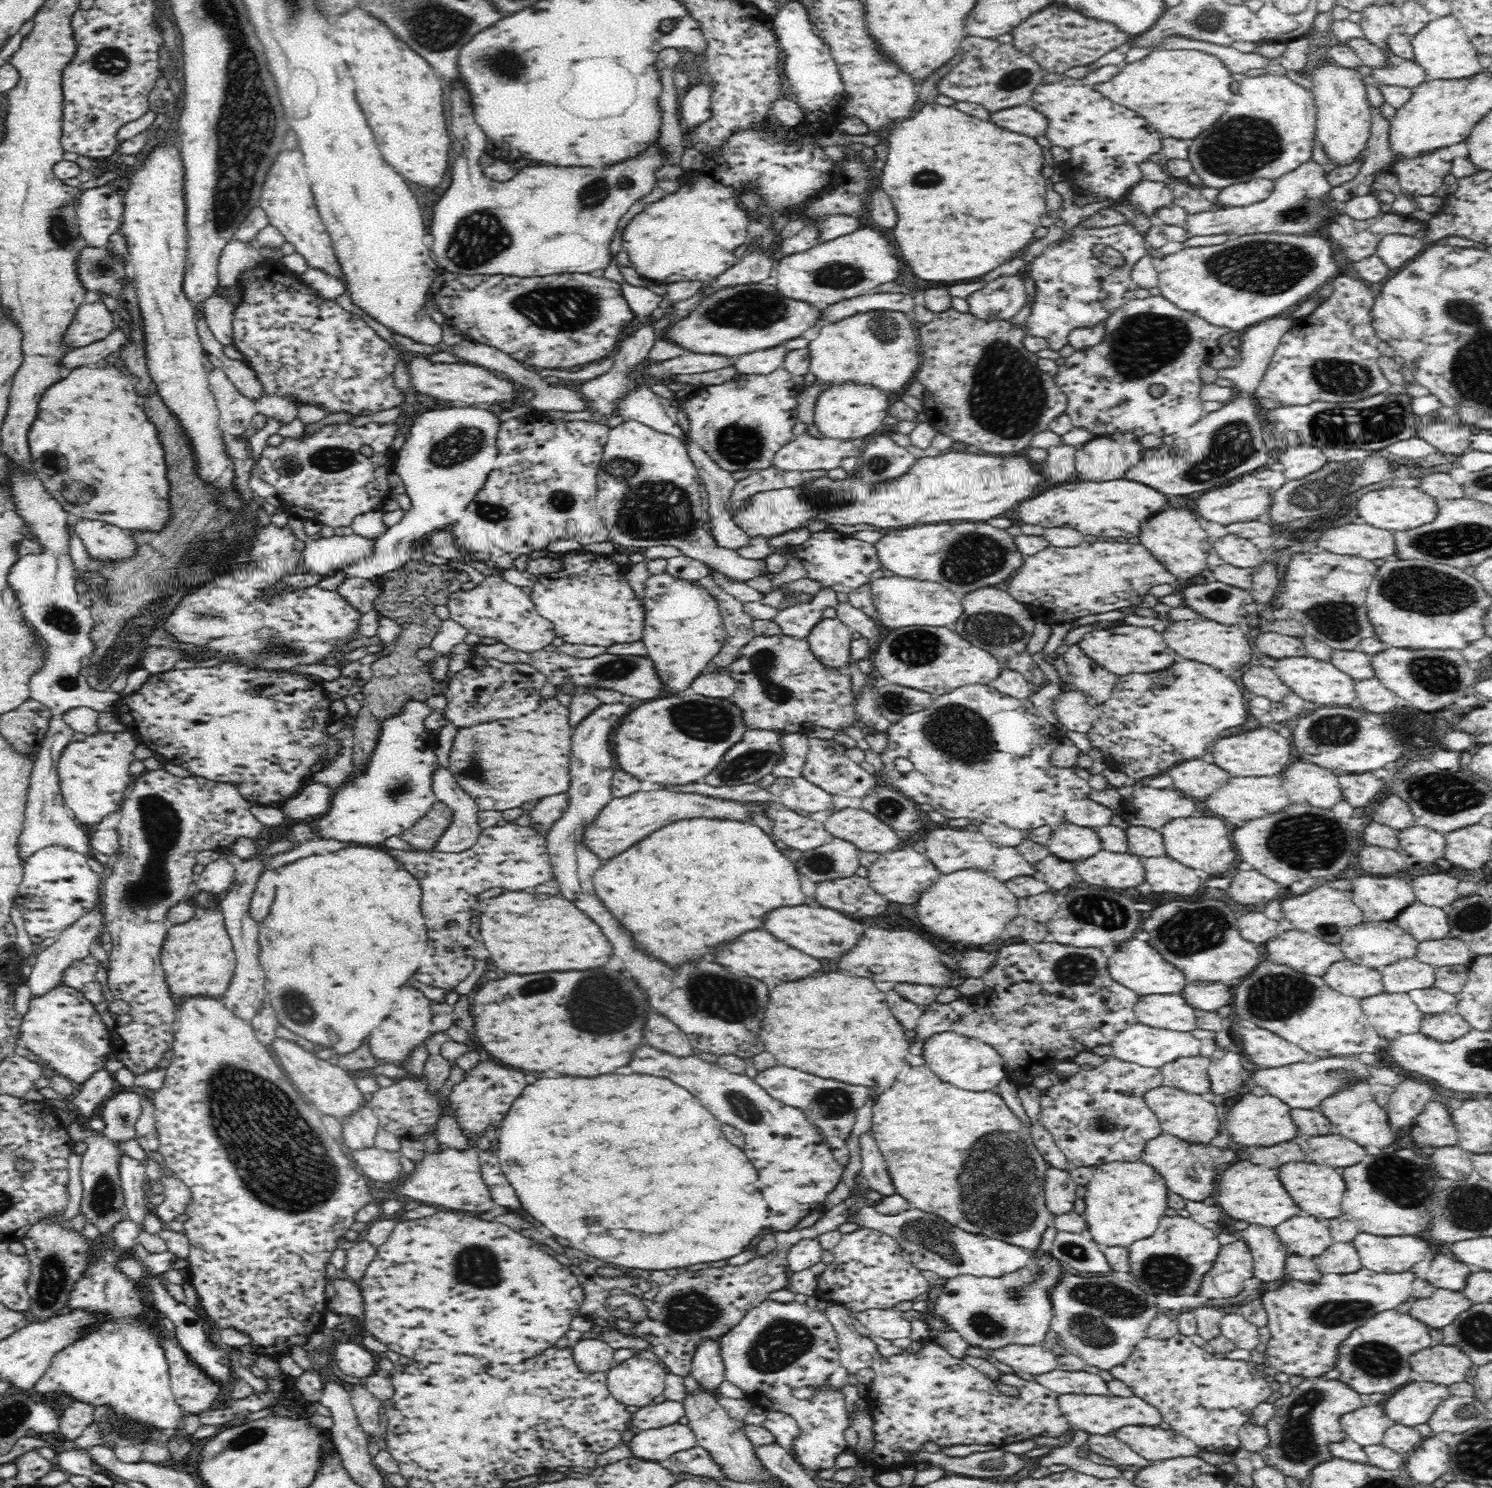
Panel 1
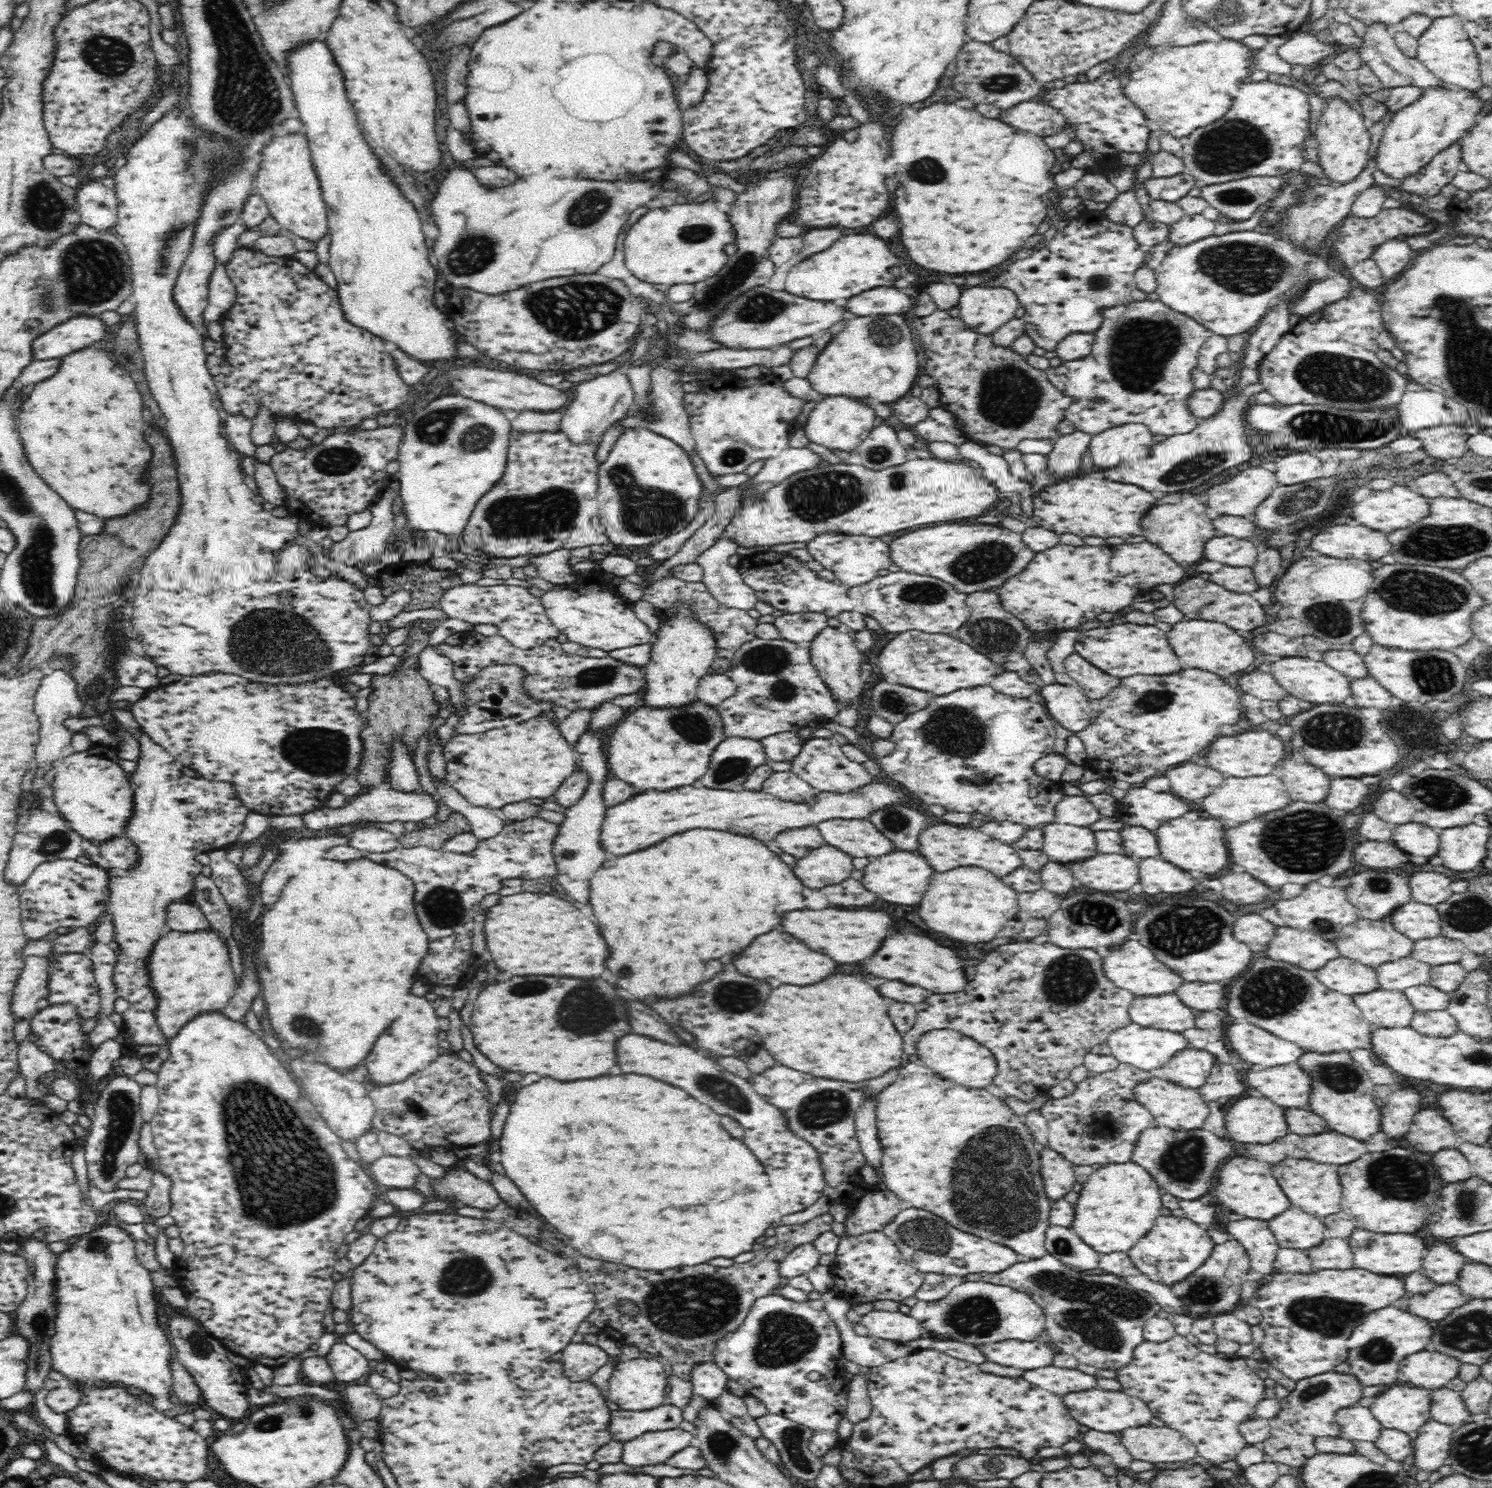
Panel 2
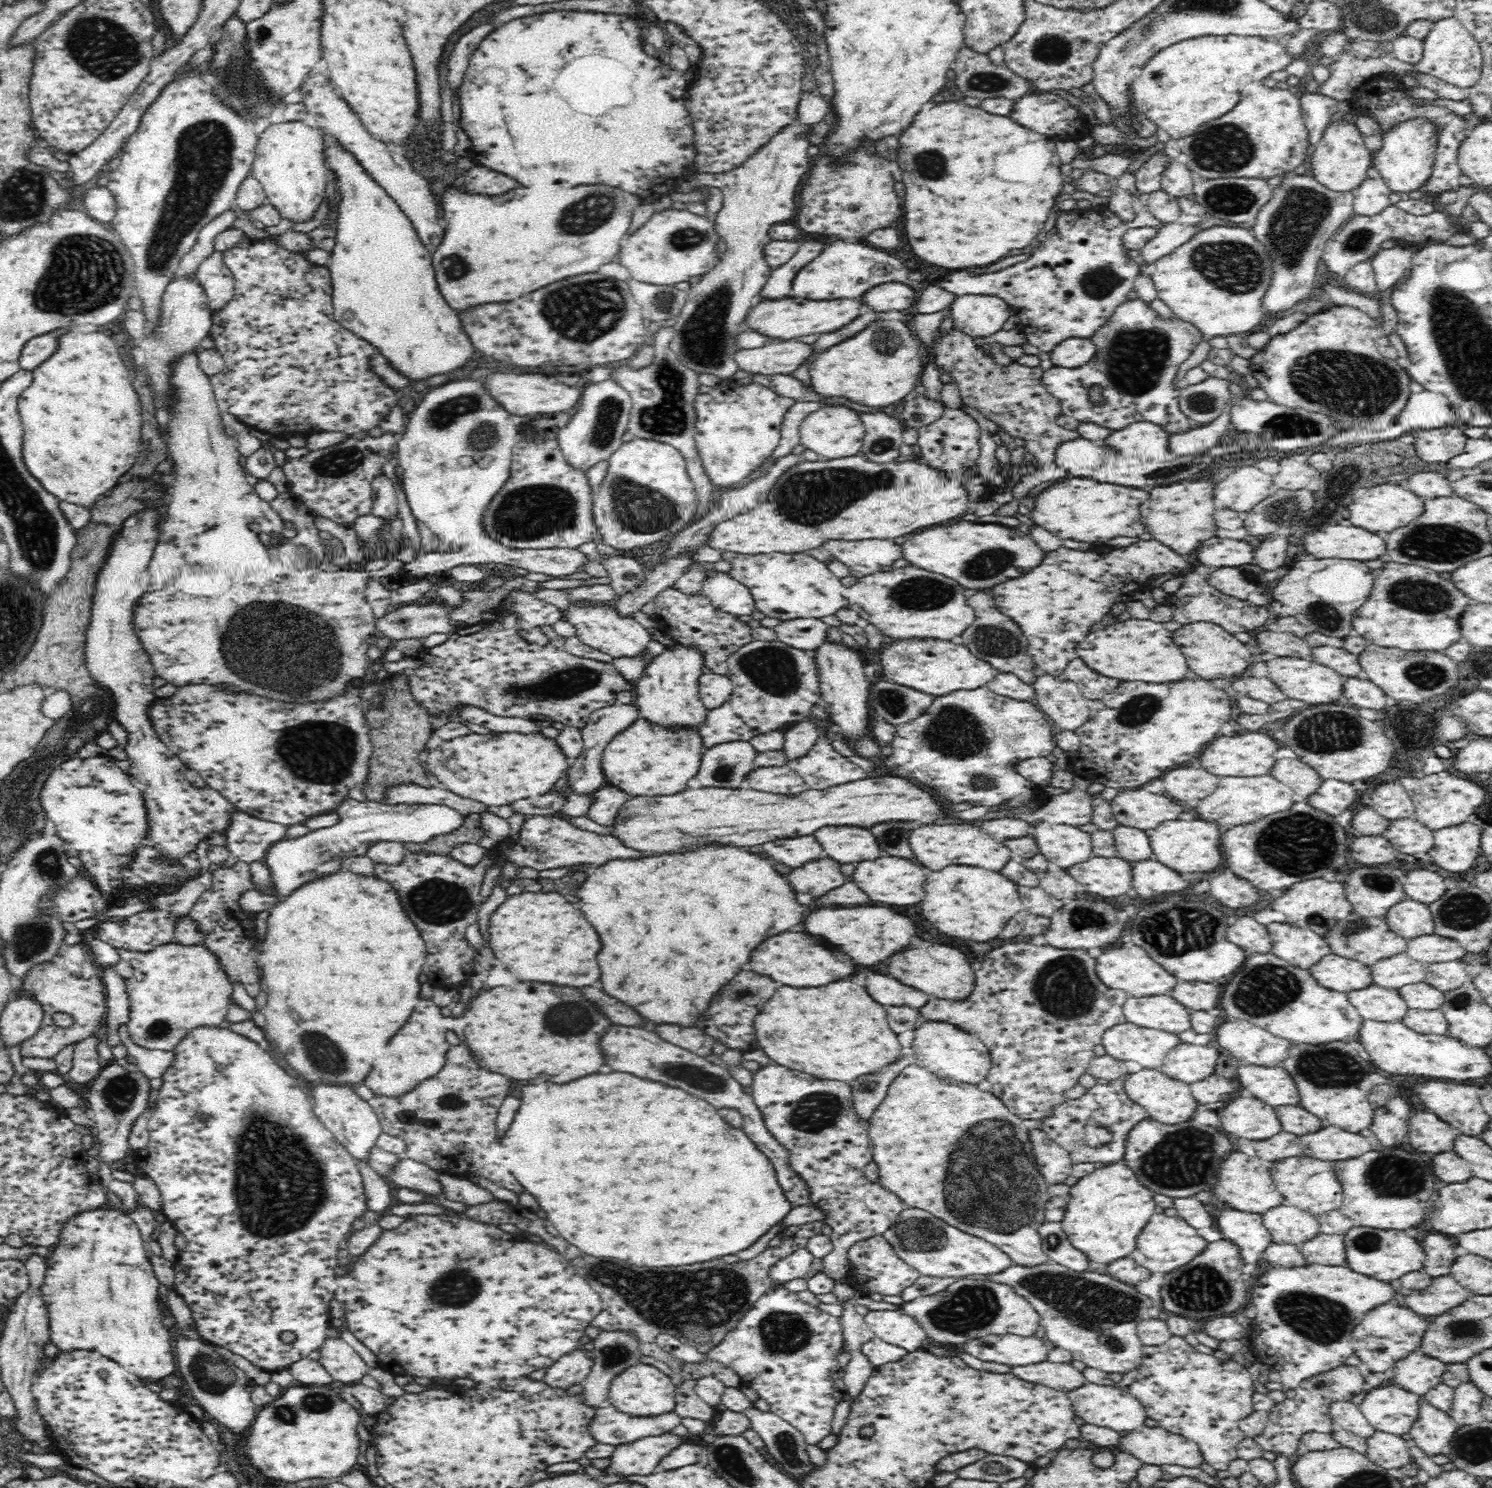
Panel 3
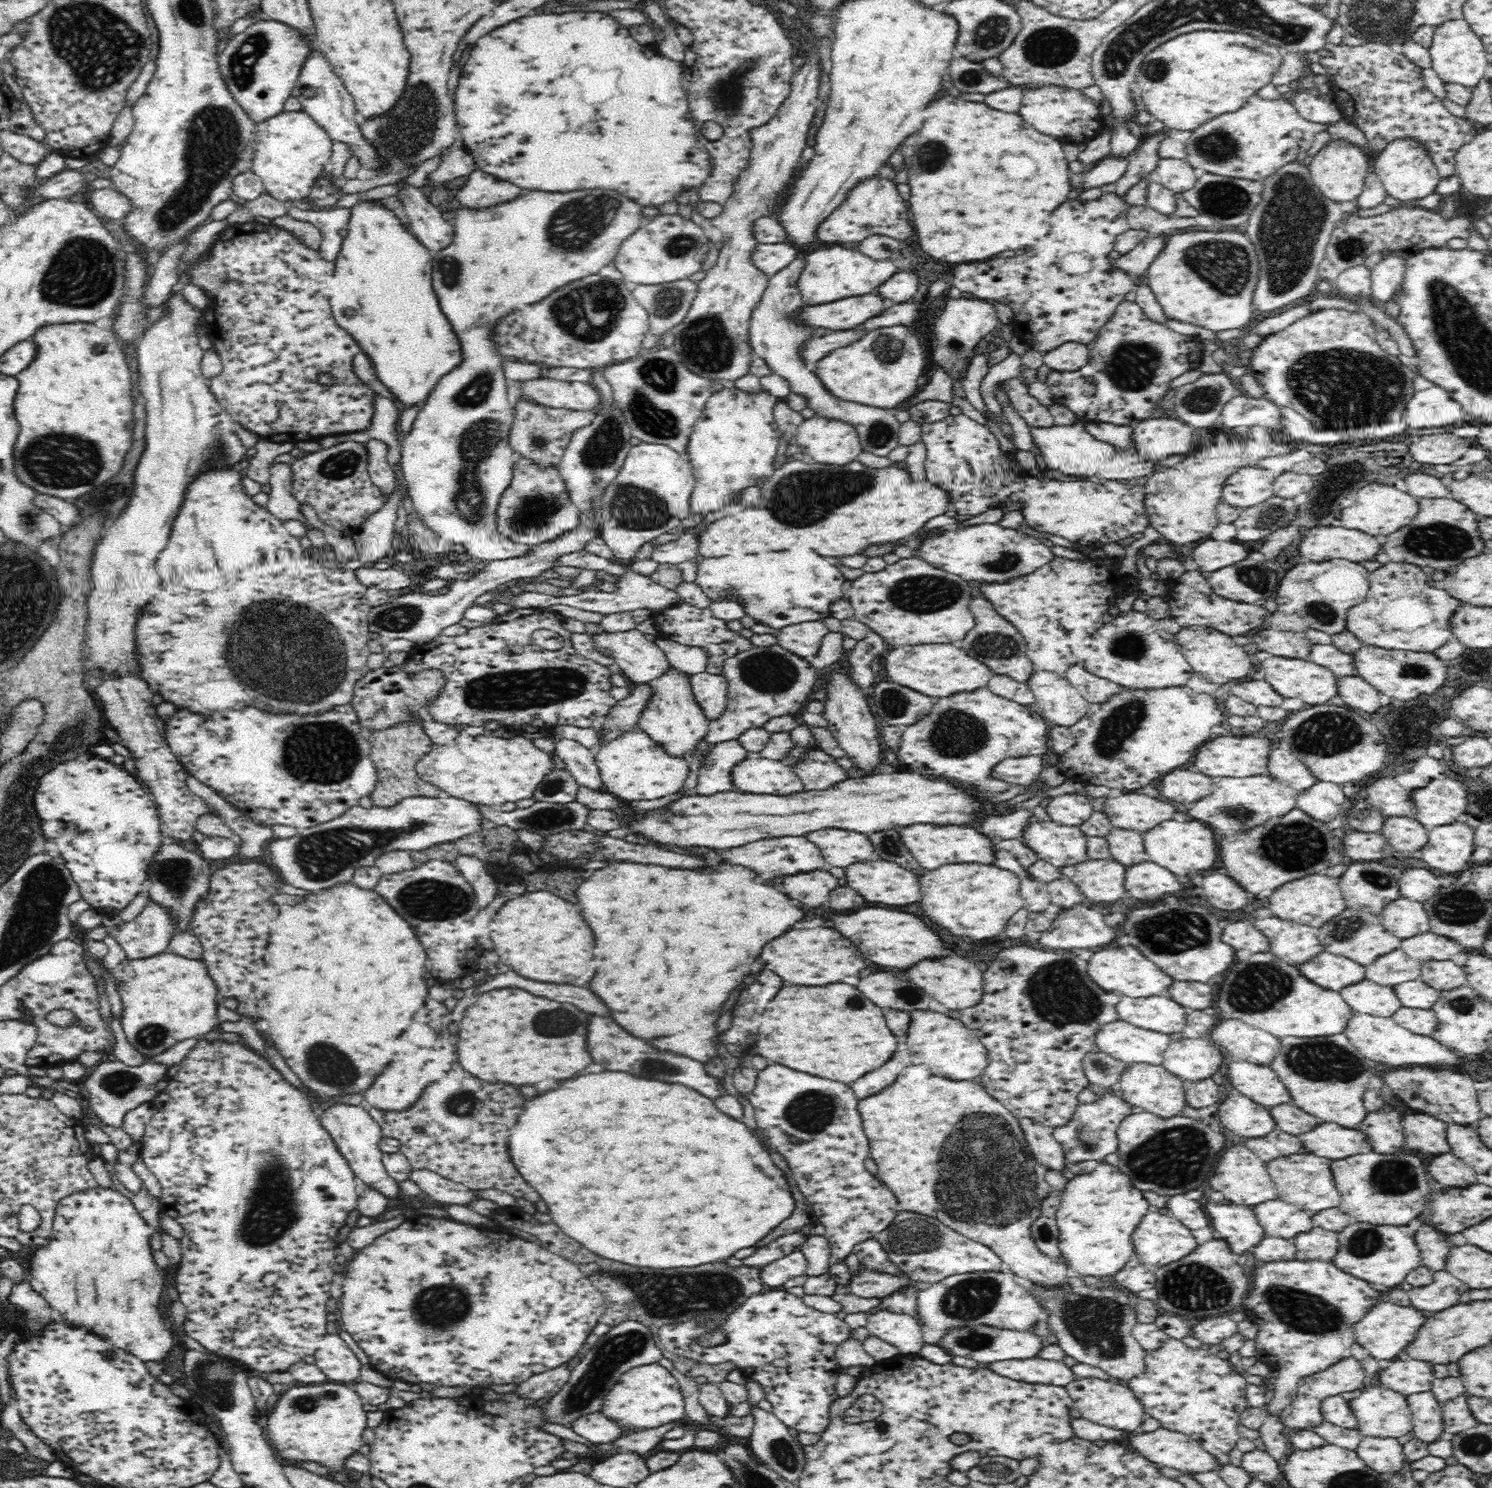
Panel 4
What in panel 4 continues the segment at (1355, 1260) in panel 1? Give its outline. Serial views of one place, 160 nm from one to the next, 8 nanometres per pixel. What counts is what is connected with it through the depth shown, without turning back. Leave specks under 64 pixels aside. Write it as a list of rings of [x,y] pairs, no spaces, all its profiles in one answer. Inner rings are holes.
[[[1315,1227],[1311,1232],[1296,1236],[1295,1245],[1298,1261],[1332,1263],[1339,1250],[1338,1234]]]

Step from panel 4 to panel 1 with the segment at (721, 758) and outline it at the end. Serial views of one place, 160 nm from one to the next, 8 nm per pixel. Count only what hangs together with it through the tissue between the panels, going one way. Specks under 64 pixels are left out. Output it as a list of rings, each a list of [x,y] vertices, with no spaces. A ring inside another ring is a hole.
[[[748,729],[744,734],[742,743],[733,747],[720,761],[718,766],[708,778],[706,783],[712,786],[740,786],[740,784],[756,784],[764,776],[780,764],[787,756],[783,745],[783,733],[780,729]]]

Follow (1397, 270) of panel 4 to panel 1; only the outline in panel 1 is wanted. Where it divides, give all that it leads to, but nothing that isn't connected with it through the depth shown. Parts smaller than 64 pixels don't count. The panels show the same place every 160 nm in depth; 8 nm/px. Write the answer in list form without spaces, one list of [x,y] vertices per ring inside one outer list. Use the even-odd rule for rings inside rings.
[[[1387,234],[1378,244],[1376,254],[1390,268],[1403,266],[1412,256],[1422,252],[1426,240],[1416,236]]]

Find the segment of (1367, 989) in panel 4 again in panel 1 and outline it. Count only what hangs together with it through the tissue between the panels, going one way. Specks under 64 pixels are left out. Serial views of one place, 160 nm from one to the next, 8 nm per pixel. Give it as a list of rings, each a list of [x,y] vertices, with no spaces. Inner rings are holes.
[[[1384,992],[1370,996],[1360,1004],[1384,1040],[1396,1040],[1402,1035],[1421,1032],[1424,1014],[1409,993]]]

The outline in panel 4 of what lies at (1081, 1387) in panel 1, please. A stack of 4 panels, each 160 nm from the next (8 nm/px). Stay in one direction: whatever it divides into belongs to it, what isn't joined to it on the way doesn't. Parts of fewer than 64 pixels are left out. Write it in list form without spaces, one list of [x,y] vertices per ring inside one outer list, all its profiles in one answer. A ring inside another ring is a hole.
[[[1034,1358],[1027,1360],[1008,1360],[1008,1362],[990,1363],[991,1370],[1008,1378],[1030,1384],[1049,1384],[1067,1387],[1077,1379],[1073,1368],[1062,1361]]]

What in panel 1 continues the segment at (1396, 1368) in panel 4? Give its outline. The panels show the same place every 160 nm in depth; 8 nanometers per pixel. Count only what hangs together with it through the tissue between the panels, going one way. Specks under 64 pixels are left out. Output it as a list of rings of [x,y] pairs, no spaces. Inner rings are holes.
[[[1437,1343],[1410,1356],[1412,1370],[1436,1384],[1462,1382],[1474,1365],[1471,1356],[1456,1345]]]

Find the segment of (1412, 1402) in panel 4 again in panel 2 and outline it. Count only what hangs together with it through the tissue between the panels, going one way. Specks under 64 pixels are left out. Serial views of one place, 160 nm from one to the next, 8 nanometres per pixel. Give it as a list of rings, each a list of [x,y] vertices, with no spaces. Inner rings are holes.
[[[1428,1421],[1418,1428],[1418,1436],[1413,1440],[1413,1454],[1410,1460],[1422,1472],[1436,1472],[1446,1464],[1450,1454],[1453,1435],[1452,1427]]]

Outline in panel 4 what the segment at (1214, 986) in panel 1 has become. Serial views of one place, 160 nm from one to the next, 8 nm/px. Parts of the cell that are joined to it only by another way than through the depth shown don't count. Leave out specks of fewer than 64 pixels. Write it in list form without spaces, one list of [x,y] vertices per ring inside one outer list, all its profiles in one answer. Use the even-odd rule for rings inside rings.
[[[1174,982],[1170,997],[1186,1009],[1204,1010],[1214,1004],[1212,986],[1203,982]]]

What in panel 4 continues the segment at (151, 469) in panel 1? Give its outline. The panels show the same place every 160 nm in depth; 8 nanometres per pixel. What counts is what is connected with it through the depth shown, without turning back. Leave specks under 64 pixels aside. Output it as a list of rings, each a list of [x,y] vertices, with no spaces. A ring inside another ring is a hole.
[[[87,323],[56,324],[52,327],[42,328],[32,336],[32,339],[38,344],[38,356],[36,356],[36,360],[32,362],[30,367],[22,370],[17,375],[20,381],[20,388],[18,388],[19,392],[16,396],[14,412],[16,419],[22,424],[22,430],[20,430],[20,436],[18,436],[18,444],[15,444],[15,469],[20,480],[23,480],[29,487],[36,489],[41,494],[57,496],[71,502],[72,500],[89,496],[90,490],[98,488],[100,484],[104,484],[106,480],[116,476],[122,470],[122,466],[124,466],[126,454],[132,450],[132,422],[134,422],[134,414],[132,414],[132,408],[134,408],[132,376],[130,376],[130,368],[128,368],[126,356],[120,346],[118,346],[116,334],[111,330],[102,330],[102,328],[98,328],[94,324]]]

